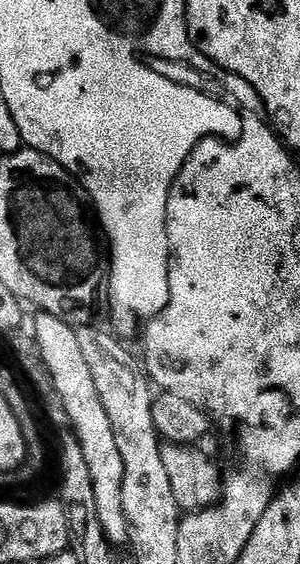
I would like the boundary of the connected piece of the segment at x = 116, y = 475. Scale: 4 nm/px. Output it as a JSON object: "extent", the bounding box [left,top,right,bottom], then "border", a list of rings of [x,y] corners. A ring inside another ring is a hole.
{"extent":[30,312,130,547],"border":[[[37,312],[32,321],[30,332],[36,338],[38,351],[42,355],[42,363],[48,372],[50,389],[56,392],[64,413],[68,416],[71,432],[75,433],[78,443],[82,447],[82,455],[86,458],[90,470],[90,479],[94,482],[94,496],[98,520],[102,522],[102,531],[106,531],[106,539],[114,547],[127,546],[130,542],[130,527],[126,519],[126,506],[122,499],[122,483],[126,483],[126,467],[122,463],[122,454],[118,452],[118,443],[114,440],[114,426],[106,416],[106,407],[102,407],[102,399],[98,395],[98,387],[94,384],[94,378],[90,367],[85,363],[78,344],[78,335],[73,326],[66,324],[49,313]]]}

